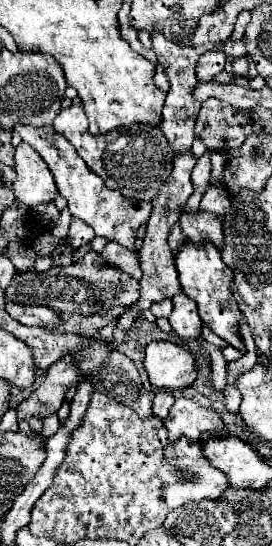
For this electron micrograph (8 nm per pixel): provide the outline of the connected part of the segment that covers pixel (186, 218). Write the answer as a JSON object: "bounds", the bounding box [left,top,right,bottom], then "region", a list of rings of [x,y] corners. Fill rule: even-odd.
{"bounds":[179,210,225,248],"region":[[[199,210],[181,212],[179,222],[187,238],[191,242],[197,242],[197,246],[205,246],[205,242],[211,242],[215,248],[223,248],[225,232],[223,232],[223,222],[217,214],[199,212]]]}

